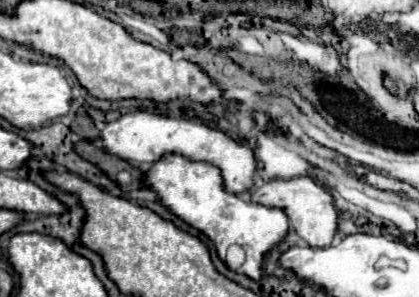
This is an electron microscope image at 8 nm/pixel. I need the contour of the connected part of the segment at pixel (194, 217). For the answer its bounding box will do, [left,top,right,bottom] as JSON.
[143,155,289,281]

